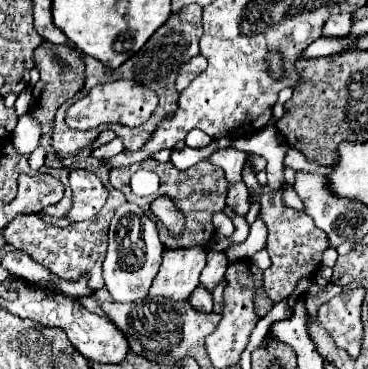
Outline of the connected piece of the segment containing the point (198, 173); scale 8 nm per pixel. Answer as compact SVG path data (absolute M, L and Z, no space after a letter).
M149 162L151 172L155 172L161 178L161 186L159 192L155 196L147 196L147 198L137 198L137 204L141 204L147 210L147 202L153 202L159 196L167 196L173 200L175 208L179 212L183 212L187 216L187 242L179 242L179 244L187 244L187 246L195 246L195 244L205 244L205 248L209 248L209 240L215 232L213 224L211 224L211 216L219 210L225 208L225 196L229 190L229 182L225 180L225 172L223 168L211 164L211 162L199 162L187 170L177 170L171 162Z

